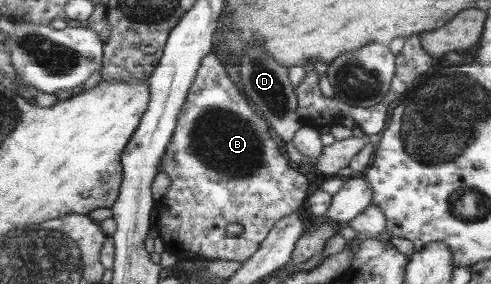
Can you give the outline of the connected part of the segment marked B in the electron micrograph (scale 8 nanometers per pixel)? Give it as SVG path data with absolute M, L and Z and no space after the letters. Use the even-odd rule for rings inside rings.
M211 52L203 60L197 80L191 86L190 96L178 119L174 139L171 140L160 167L171 179L171 185L166 194L157 201L158 221L155 223L155 229L165 250L173 254L178 261L205 262L223 259L245 263L261 247L263 238L273 223L285 215L295 213L307 197L307 179L287 165L287 159L279 153L277 143L269 137L269 129L263 123L263 118L253 111L249 101L229 79L219 57ZM231 223L239 223L242 226L243 232L240 236L229 237L227 227Z

